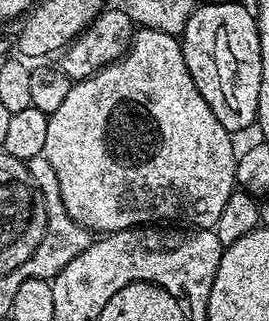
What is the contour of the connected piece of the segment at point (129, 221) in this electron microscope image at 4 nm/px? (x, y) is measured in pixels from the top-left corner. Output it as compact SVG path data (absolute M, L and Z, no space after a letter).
M138 28L128 51L114 65L100 69L86 81L74 83L71 91L67 91L67 99L63 99L63 104L55 107L55 111L49 114L47 143L43 155L47 163L51 163L51 168L59 179L59 195L63 199L63 207L67 207L67 215L71 215L75 223L94 234L117 233L120 229L145 227L150 223L184 223L189 227L213 229L219 223L219 215L223 215L223 207L227 204L227 199L231 199L237 185L238 154L235 149L233 153L232 140L234 138L229 130L223 127L223 123L219 123L219 119L215 119L215 111L207 107L207 99L199 95L195 79L191 79L191 71L187 71L187 59L183 59L180 40L163 31Z

